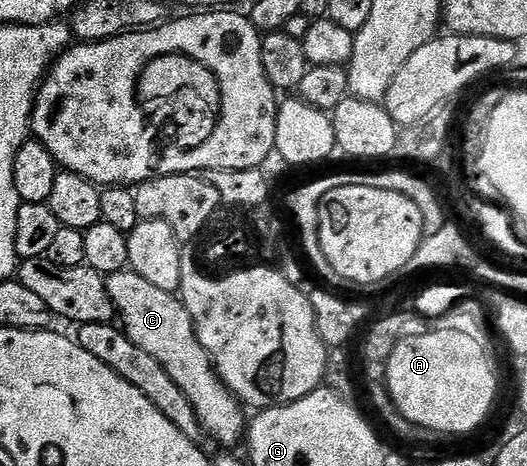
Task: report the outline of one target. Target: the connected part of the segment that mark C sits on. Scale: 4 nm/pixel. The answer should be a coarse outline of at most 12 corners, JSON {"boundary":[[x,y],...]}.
{"boundary":[[106,277],[127,337],[181,386],[204,433],[244,439],[244,405],[174,292]]}

